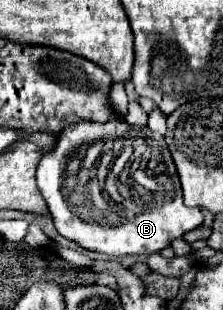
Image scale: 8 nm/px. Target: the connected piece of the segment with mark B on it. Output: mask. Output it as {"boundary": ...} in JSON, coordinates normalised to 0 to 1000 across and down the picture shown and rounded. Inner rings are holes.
{"boundary":[[[498,387],[471,400],[354,394],[300,406],[291,426],[265,432],[256,477],[175,523],[166,600],[220,665],[247,735],[274,761],[345,781],[381,806],[462,813],[489,826],[632,826],[722,813],[776,774],[910,723],[901,677],[839,671],[821,658],[803,568],[785,555],[785,529],[767,516],[740,445],[713,426],[668,419],[659,406],[605,413],[552,387]],[[417,471],[426,503],[390,503],[390,484]],[[498,594],[516,594],[516,613],[543,639],[480,619],[480,606],[507,606]]]}

